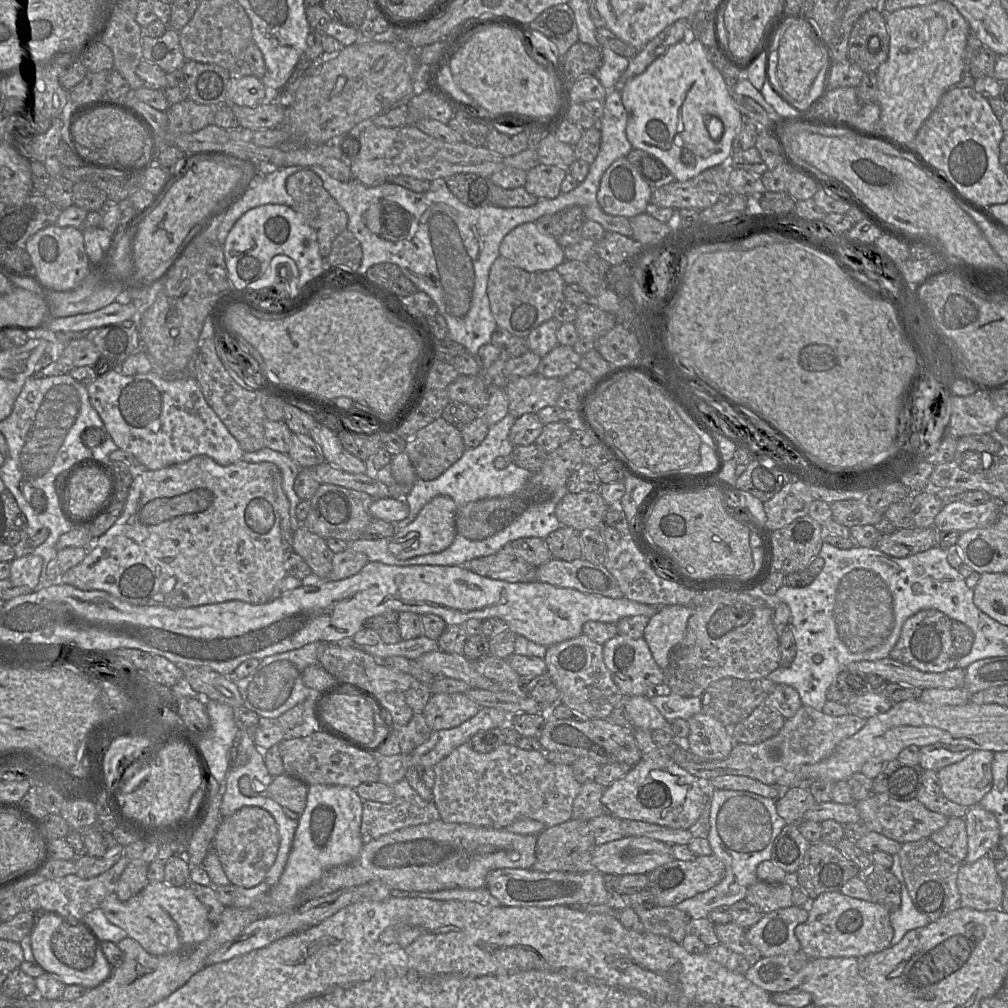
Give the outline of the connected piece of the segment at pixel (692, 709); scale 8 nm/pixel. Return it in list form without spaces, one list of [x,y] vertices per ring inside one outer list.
[[[671,693],[656,696],[651,702],[670,724],[676,719],[688,720],[702,712],[701,697],[682,697]]]

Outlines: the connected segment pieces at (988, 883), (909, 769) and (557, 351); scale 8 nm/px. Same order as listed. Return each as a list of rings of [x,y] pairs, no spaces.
[[[983,856],[974,863],[962,863],[957,877],[962,907],[978,911],[1001,909],[1004,881],[999,877],[995,861]]]
[[[892,760],[884,765],[882,772],[874,779],[875,793],[901,801],[912,800],[923,786],[924,771],[919,764]]]
[[[559,344],[542,357],[536,373],[544,377],[564,378],[579,368],[581,357],[572,346]]]

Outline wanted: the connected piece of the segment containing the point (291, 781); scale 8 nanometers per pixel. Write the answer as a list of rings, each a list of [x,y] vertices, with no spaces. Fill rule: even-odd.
[[[285,773],[273,777],[267,787],[268,798],[301,815],[306,807],[308,785]]]

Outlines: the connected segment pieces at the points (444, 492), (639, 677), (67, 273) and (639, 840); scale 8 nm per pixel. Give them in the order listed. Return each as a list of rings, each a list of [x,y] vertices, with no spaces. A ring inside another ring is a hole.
[[[508,413],[499,422],[489,425],[487,435],[481,444],[475,448],[467,448],[461,458],[436,479],[429,481],[416,479],[409,493],[403,498],[408,506],[408,516],[394,524],[395,531],[410,524],[423,506],[436,496],[449,496],[460,508],[470,502],[508,497],[523,490],[533,473],[513,462],[504,469],[497,469],[494,465],[495,459],[499,456],[511,458],[515,446],[510,441],[509,434],[515,420],[516,418]]]
[[[617,634],[603,645],[603,660],[625,698],[647,695],[650,688],[665,683],[664,672],[657,665],[643,637],[633,639]]]
[[[56,224],[48,226],[32,236],[25,249],[33,263],[34,277],[45,289],[61,292],[74,290],[91,271],[81,229]]]
[[[627,836],[597,846],[591,863],[605,878],[648,874],[674,860],[672,846],[648,837]]]

